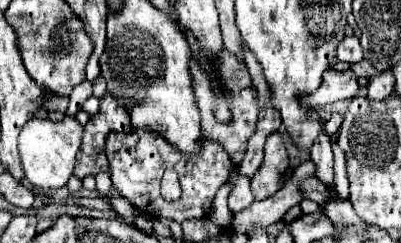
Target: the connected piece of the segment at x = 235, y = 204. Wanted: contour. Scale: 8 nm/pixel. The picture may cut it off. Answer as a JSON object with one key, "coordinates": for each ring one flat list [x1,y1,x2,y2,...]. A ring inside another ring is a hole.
{"coordinates":[[234,164,234,170,230,172,226,182,232,186,232,192,228,196,228,208,232,214,248,208,254,202,254,194,250,190,250,178,248,176,240,176,236,164]]}

